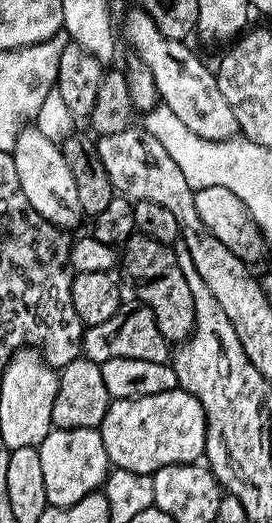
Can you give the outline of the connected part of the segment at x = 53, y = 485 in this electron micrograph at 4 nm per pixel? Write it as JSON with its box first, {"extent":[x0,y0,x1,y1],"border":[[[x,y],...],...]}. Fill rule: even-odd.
{"extent":[38,428,111,507],"border":[[[98,428],[51,429],[38,445],[44,475],[44,496],[47,507],[80,504],[84,496],[101,491],[111,472],[108,452],[104,452],[102,431]]]}

